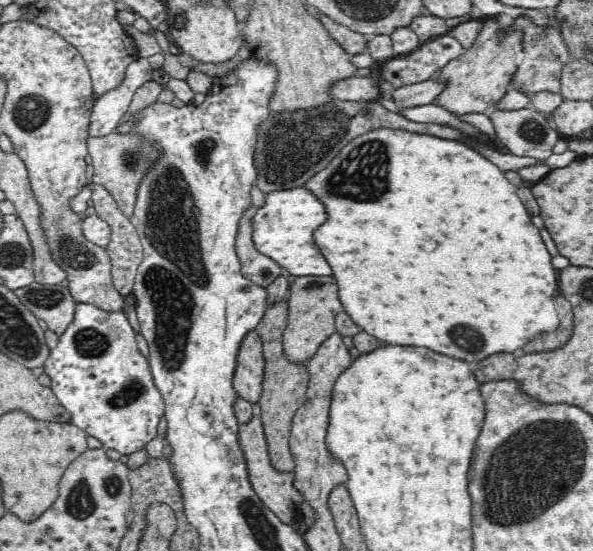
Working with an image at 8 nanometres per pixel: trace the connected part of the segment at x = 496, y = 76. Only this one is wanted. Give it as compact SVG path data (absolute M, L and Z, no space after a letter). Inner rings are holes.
M497 19L485 21L479 29L475 42L469 48L464 49L464 53L459 58L450 60L436 75L437 79L447 79L447 86L439 94L435 103L450 113L486 113L512 87L518 68L518 66L513 66L511 72L503 72L501 62L505 60L499 60L499 58L505 58L507 54L519 56L521 52L523 52L523 31L521 29L501 26Z

